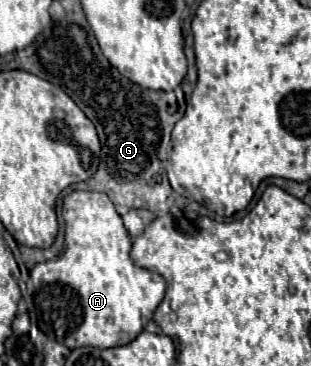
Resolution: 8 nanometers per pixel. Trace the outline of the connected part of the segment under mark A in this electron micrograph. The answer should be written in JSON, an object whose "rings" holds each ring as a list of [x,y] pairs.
{"rings":[[[72,191],[70,195],[64,197],[62,217],[66,221],[64,251],[56,259],[38,263],[30,271],[28,295],[24,297],[24,301],[28,305],[28,315],[32,323],[40,331],[44,331],[50,339],[64,343],[68,349],[84,345],[106,349],[130,343],[146,327],[156,307],[164,299],[166,291],[164,277],[144,267],[136,267],[136,263],[130,259],[132,237],[128,235],[124,219],[120,219],[108,195],[98,191]]]}

